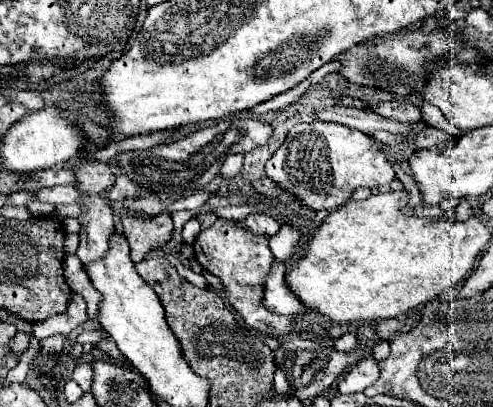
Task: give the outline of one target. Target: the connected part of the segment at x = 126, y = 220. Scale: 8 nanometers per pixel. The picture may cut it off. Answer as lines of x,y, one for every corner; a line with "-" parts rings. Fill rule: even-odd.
112,201
112,209
122,217
124,235
130,245
130,259
134,263
142,261
152,251
168,247
168,241
172,239
174,231
170,215
158,215
154,217
154,221
146,221
136,213
122,211
124,209
122,201

